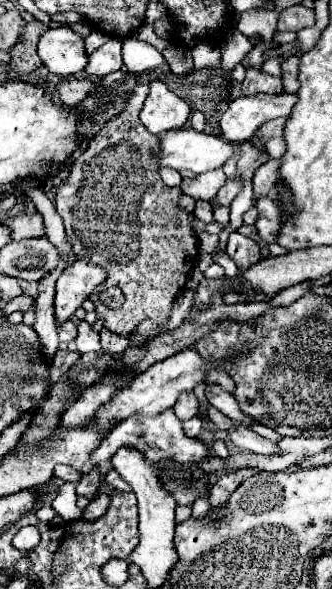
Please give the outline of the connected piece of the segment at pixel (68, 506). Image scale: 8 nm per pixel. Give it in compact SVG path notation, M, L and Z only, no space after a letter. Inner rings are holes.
M63 483L53 499L53 509L63 521L77 521L81 517L81 509L75 505L77 483Z

